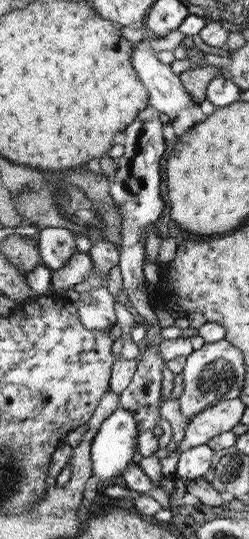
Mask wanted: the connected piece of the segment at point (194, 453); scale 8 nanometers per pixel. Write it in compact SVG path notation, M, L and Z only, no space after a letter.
M207 444L185 450L179 457L174 479L181 478L187 483L189 480L203 478L212 467L214 454L213 448Z

